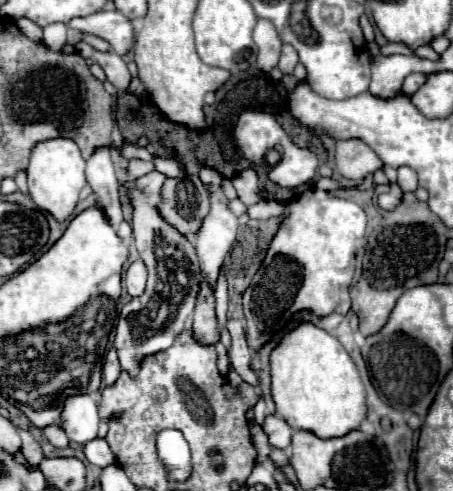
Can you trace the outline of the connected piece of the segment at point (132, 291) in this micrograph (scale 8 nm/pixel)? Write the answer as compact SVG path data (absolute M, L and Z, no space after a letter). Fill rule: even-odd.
M136 260L126 272L128 294L130 296L140 296L144 292L144 288L146 288L146 280L148 280L148 268L144 266L144 262Z

